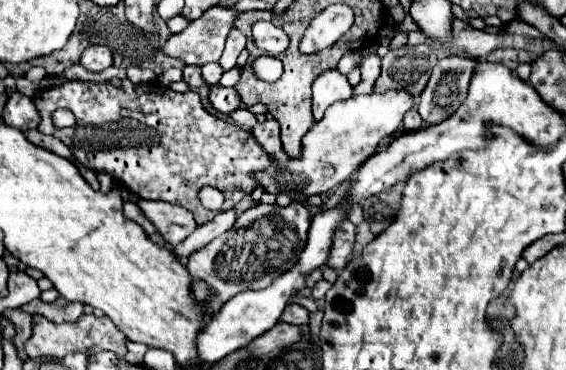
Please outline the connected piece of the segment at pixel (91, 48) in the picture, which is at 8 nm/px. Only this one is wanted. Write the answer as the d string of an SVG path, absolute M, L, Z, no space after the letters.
M87 45L87 49L83 51L83 57L81 57L81 63L89 71L103 71L109 65L113 65L113 53L105 45Z

